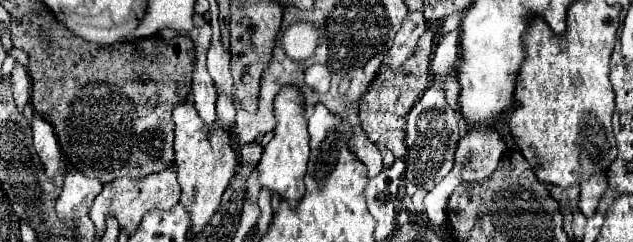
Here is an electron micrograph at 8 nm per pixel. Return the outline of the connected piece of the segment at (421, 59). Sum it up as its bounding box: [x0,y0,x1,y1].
[359,32,433,158]

